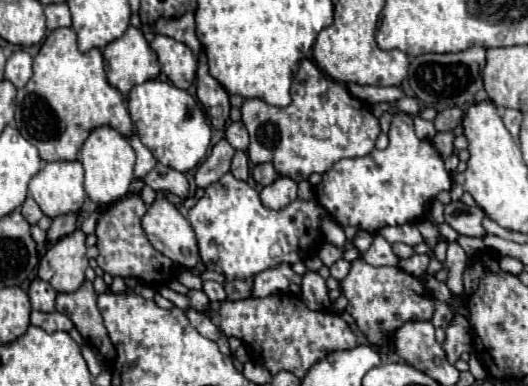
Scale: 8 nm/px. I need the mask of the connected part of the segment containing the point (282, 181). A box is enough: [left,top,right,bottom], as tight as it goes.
[261,176,297,208]

